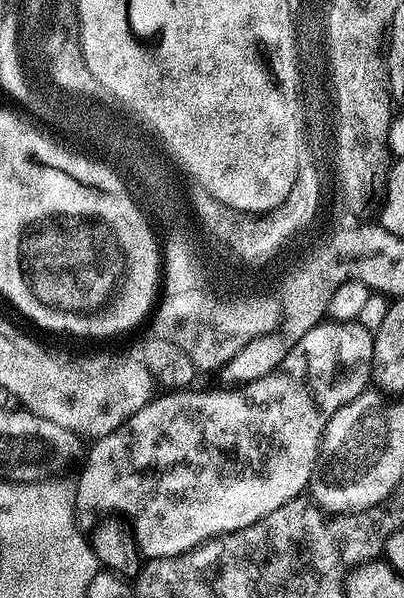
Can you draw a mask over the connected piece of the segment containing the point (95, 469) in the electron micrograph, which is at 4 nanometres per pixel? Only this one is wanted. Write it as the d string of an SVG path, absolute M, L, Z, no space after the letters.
M325 320L319 322L314 328L310 328L310 332L306 332L306 336L302 336L302 340L298 340L298 344L294 344L294 348L290 348L290 352L281 360L274 372L270 372L258 380L235 388L219 388L220 390L204 390L202 392L196 392L196 389L189 388L164 392L161 398L160 395L153 397L152 401L146 403L141 410L134 412L134 416L130 416L122 425L114 428L114 432L97 438L91 443L83 463L83 466L85 465L84 472L76 482L76 490L74 486L75 505L81 511L101 510L104 514L125 514L132 521L130 533L135 539L137 549L145 559L169 558L185 554L186 551L193 550L196 546L202 545L203 542L209 542L210 539L217 538L220 534L241 530L262 520L262 516L270 516L270 512L274 512L274 508L282 508L282 504L301 497L309 489L312 469L316 466L316 457L320 451L320 442L323 439L327 422L334 416L334 412L369 389L368 381L371 378L373 381L374 378L372 353L376 350L372 338L374 338L373 331L368 330L359 321Z

